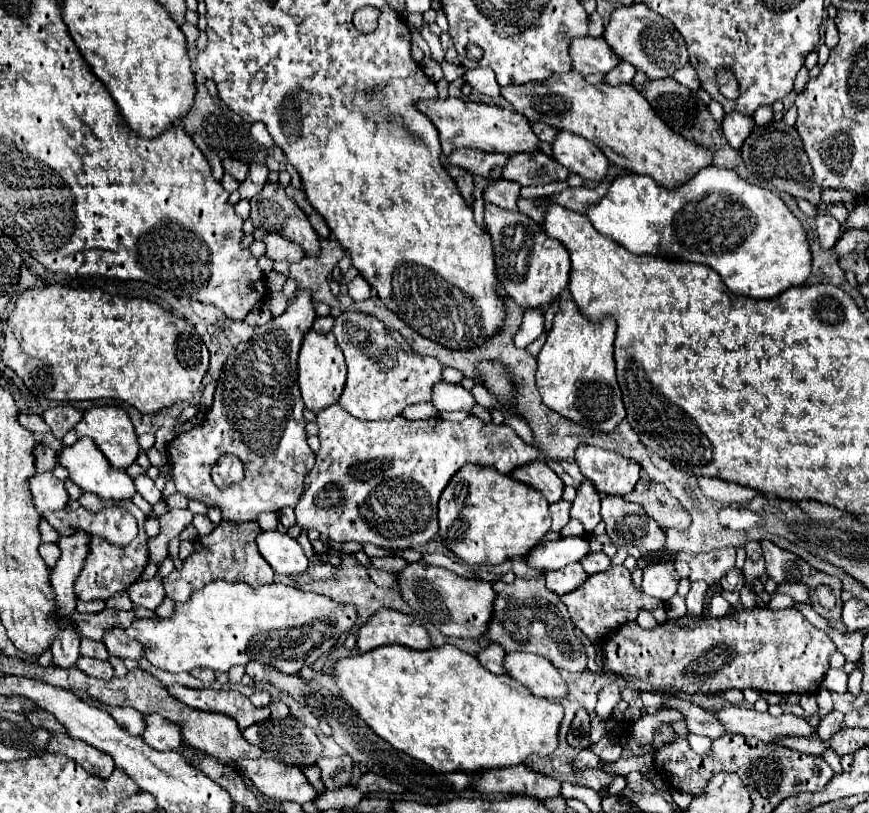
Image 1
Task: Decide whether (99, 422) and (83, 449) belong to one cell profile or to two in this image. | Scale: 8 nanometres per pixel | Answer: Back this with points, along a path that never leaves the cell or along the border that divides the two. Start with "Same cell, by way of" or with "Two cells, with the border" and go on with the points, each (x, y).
Two cells, with the border (79, 437), (92, 439), (96, 446), (98, 446), (99, 451), (106, 456), (111, 467), (126, 469)

